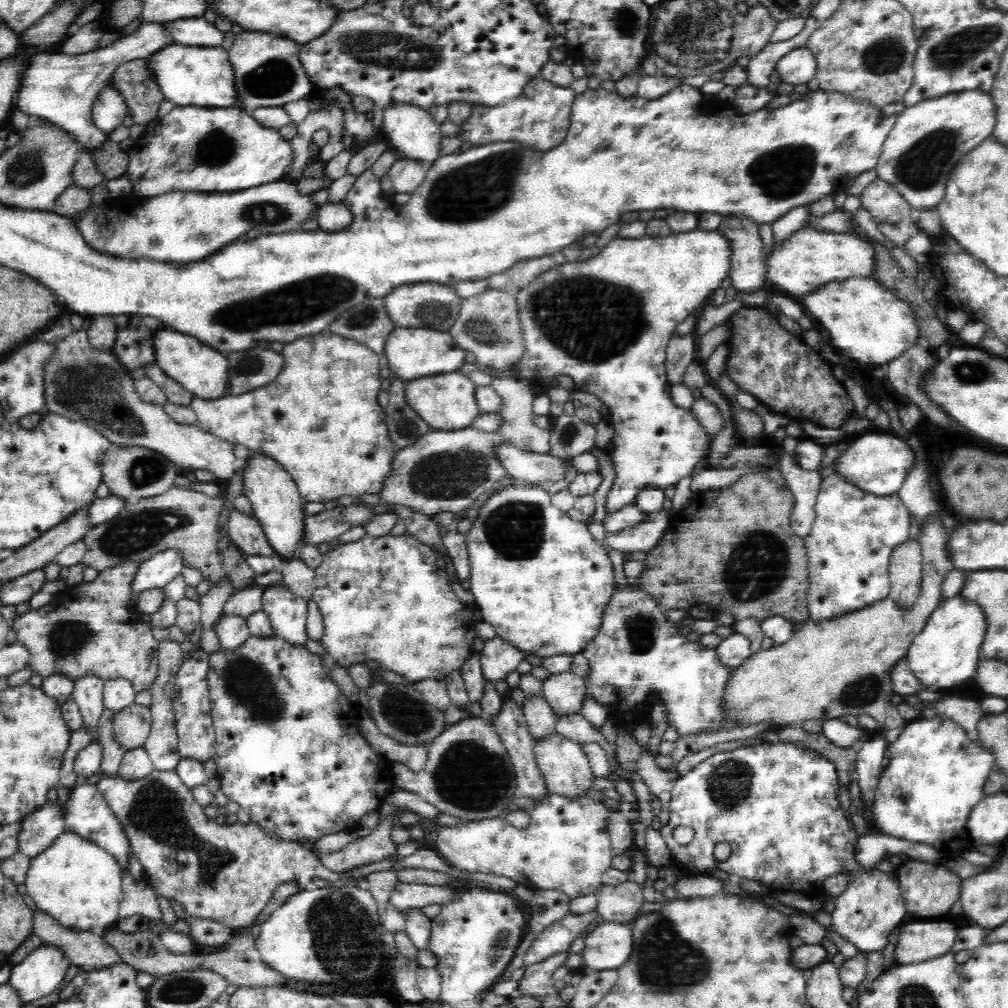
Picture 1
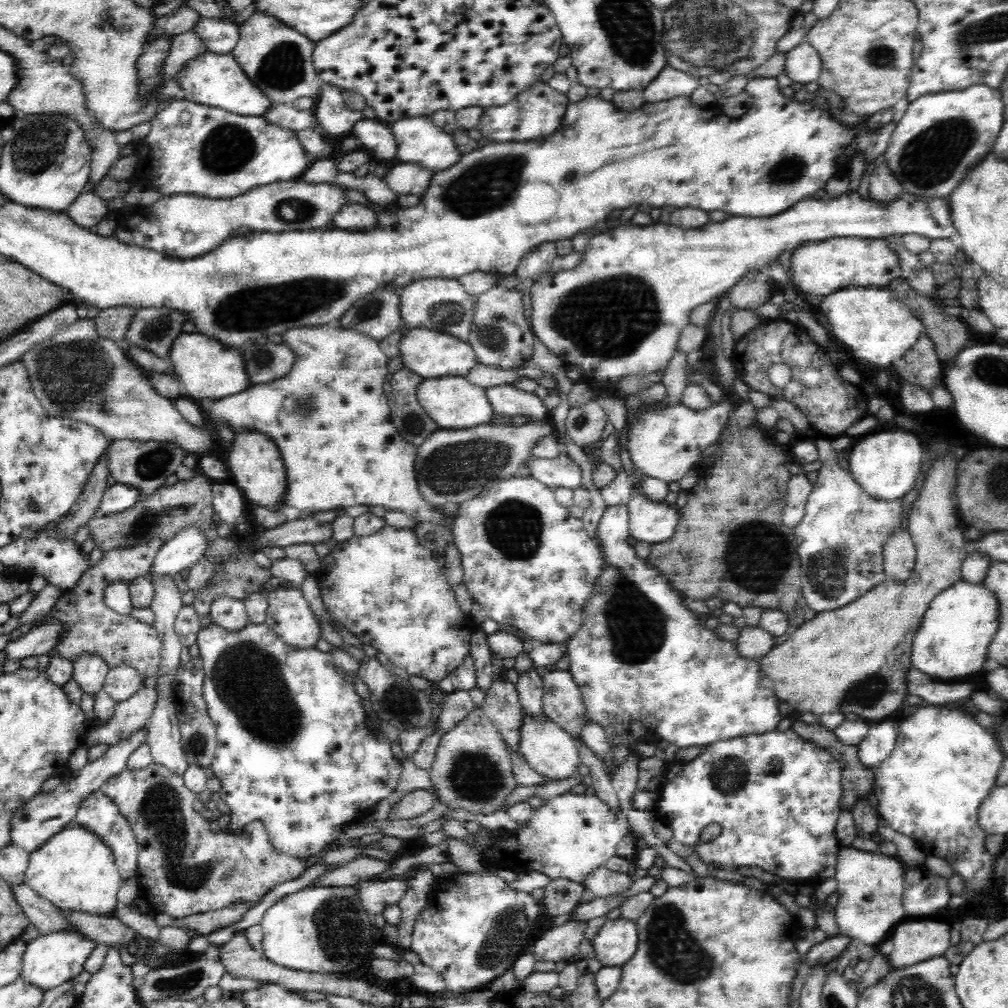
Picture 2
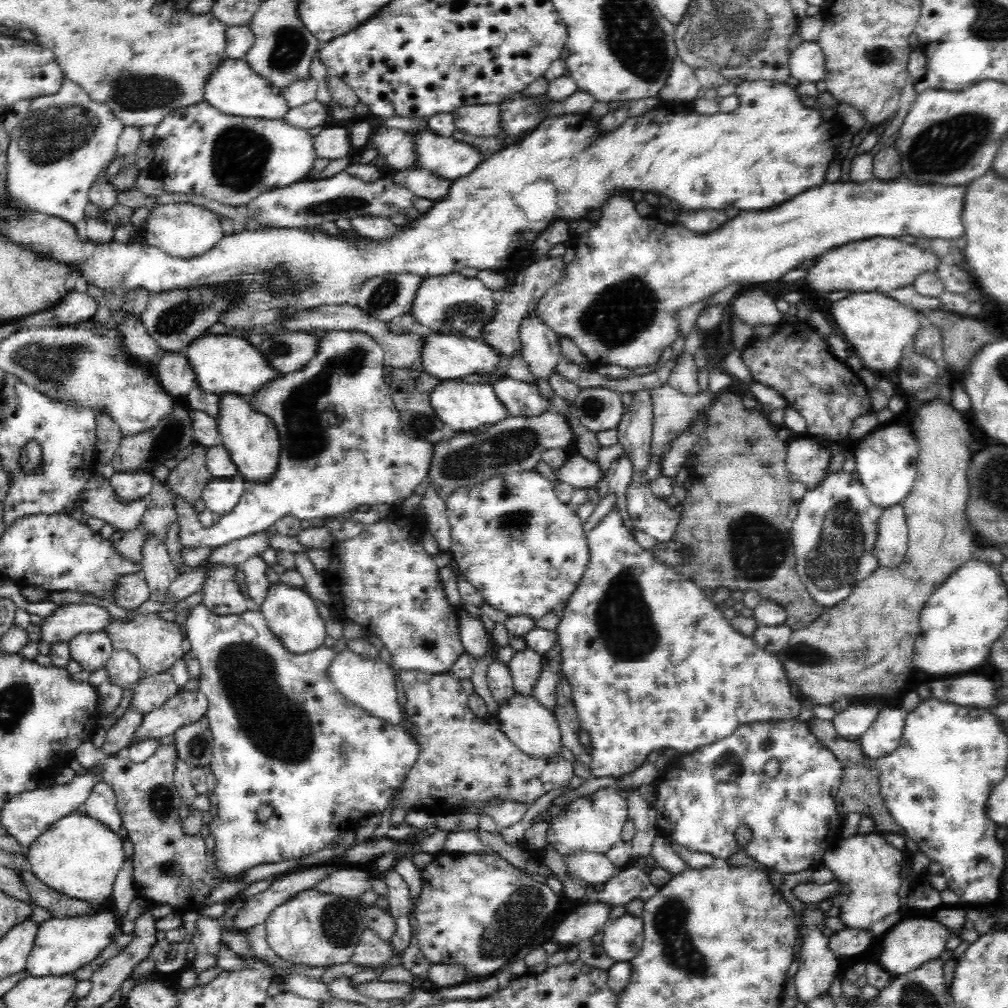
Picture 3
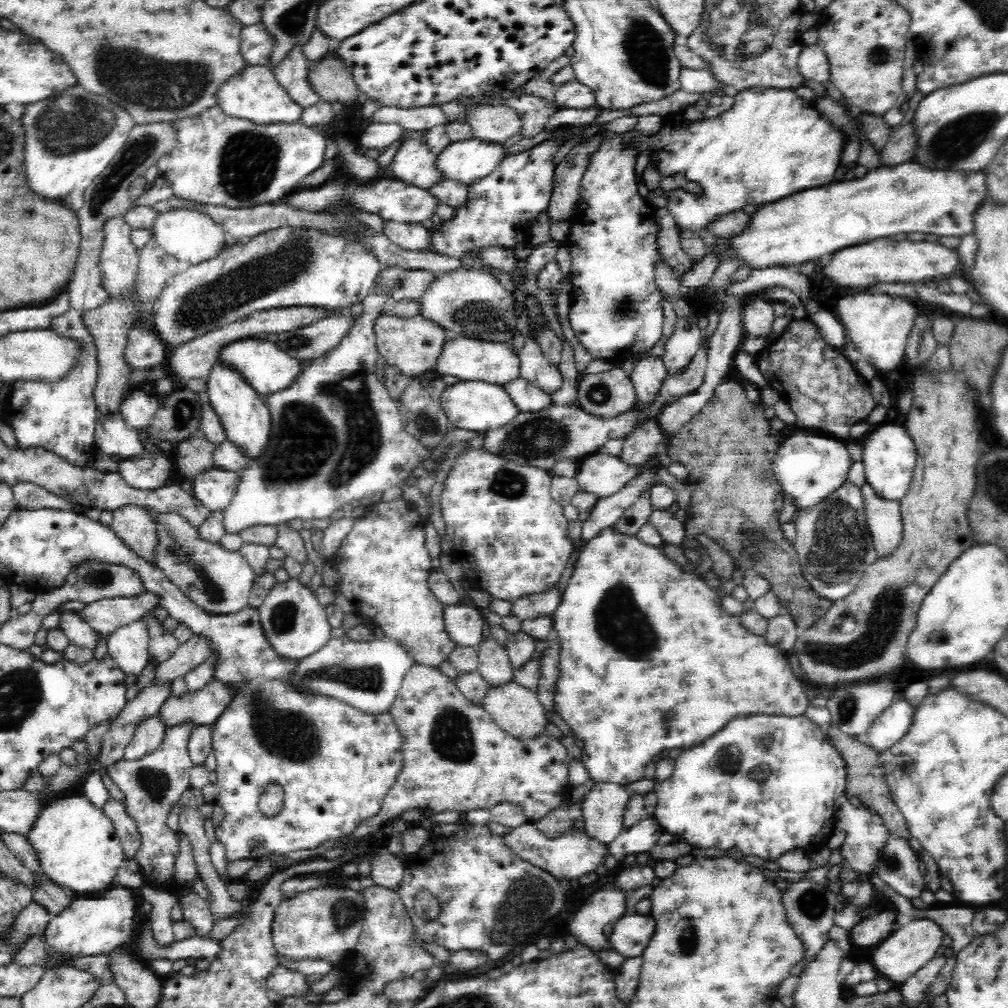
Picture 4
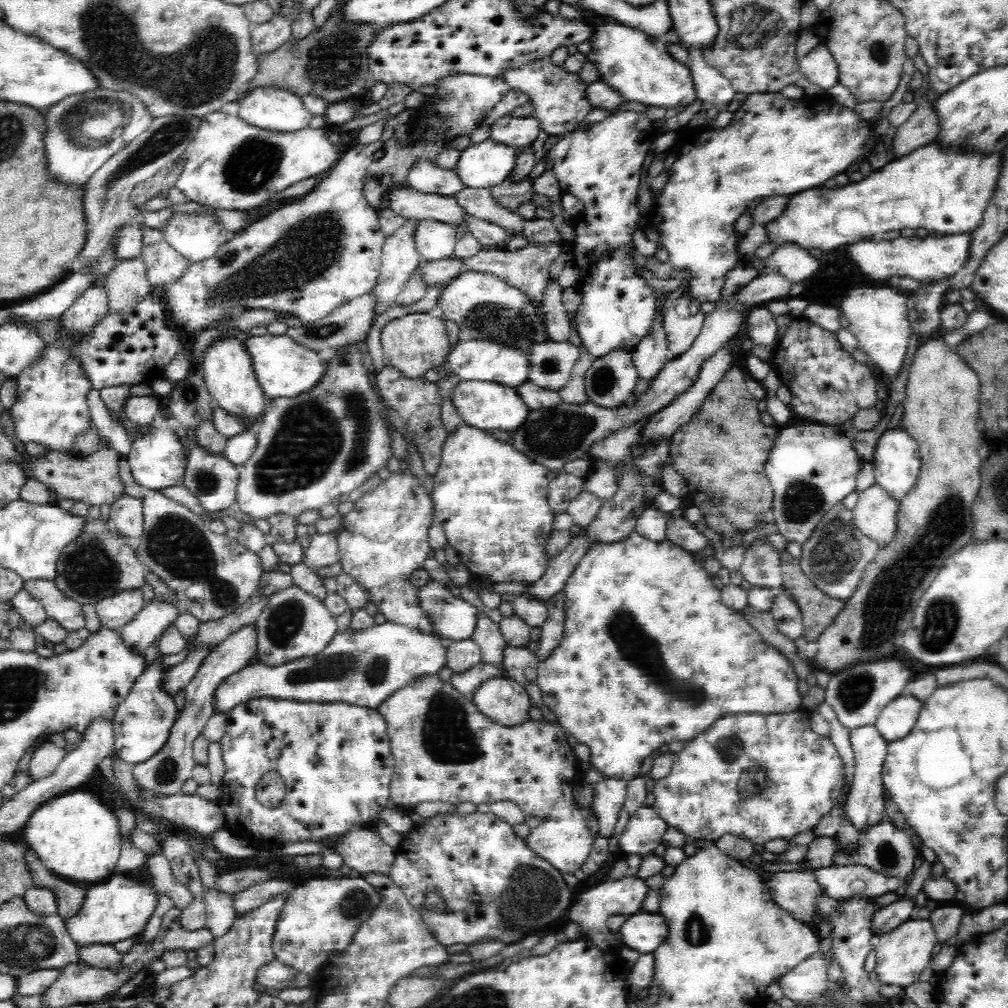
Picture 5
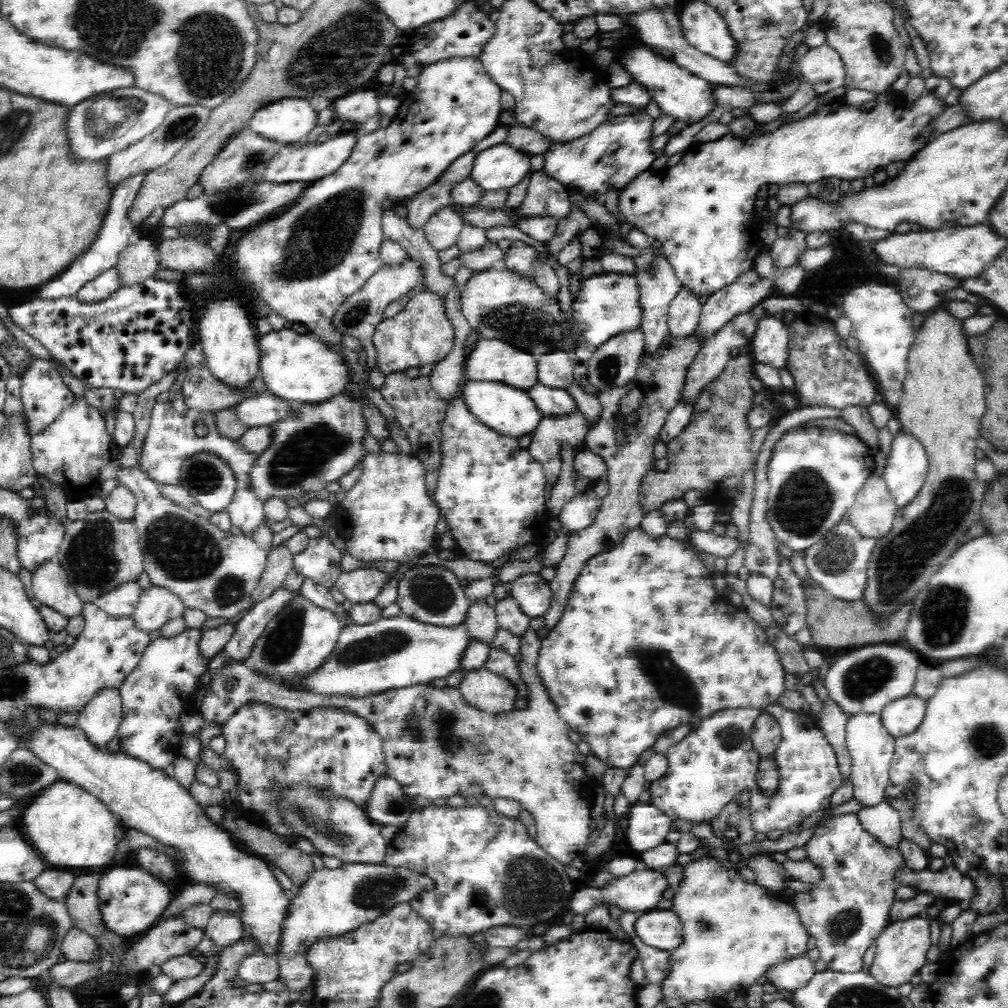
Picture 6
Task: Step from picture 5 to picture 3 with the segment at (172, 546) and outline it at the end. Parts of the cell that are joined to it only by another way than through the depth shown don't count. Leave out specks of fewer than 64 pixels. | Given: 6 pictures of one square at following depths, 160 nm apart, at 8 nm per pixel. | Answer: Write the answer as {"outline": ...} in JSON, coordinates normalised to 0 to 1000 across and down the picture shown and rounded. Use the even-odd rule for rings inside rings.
{"outline":[[[234,563],[208,563],[207,572],[200,583],[200,599],[216,611],[237,610],[249,604],[248,597],[240,590],[230,574]]]}

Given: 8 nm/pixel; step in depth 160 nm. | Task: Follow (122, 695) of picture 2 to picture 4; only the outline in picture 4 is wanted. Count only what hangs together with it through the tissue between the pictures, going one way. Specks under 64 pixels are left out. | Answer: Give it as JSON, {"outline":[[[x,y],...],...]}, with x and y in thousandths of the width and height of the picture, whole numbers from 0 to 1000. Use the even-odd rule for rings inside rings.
{"outline":[[[134,616],[106,631],[106,649],[126,671],[137,671],[147,659],[148,630],[143,617]]]}

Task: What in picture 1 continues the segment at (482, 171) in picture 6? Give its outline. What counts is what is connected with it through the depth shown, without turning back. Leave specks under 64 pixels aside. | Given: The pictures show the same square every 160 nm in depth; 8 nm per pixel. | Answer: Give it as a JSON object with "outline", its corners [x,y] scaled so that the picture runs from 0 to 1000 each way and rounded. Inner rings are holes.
{"outline":[[[393,101],[379,108],[379,115],[380,124],[377,131],[385,137],[394,157],[419,160],[427,164],[435,159],[438,134],[435,128],[436,123],[431,121],[423,107],[404,103],[404,101]]]}

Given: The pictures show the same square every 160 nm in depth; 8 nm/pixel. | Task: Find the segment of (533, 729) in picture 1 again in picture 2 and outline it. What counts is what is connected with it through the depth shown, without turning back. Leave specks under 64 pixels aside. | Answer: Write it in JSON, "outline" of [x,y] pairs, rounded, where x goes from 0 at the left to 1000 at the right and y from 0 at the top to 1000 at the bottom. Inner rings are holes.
{"outline":[[[529,663],[515,671],[513,688],[522,711],[540,711],[538,672]]]}

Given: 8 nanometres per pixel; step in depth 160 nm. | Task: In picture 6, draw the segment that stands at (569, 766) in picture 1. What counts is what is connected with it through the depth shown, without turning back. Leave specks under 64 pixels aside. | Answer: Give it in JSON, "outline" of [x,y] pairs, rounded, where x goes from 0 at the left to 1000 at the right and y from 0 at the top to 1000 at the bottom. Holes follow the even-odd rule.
{"outline":[[[482,662],[462,667],[455,686],[465,700],[489,709],[513,703],[511,698],[515,690],[511,680]]]}

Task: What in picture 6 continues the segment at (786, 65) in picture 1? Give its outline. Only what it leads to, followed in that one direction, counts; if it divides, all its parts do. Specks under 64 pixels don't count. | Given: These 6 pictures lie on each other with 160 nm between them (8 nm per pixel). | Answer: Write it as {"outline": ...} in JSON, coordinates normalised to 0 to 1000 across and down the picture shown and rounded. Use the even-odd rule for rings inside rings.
{"outline":[[[819,43],[803,49],[793,59],[792,65],[798,81],[804,82],[812,95],[838,85],[837,63]]]}

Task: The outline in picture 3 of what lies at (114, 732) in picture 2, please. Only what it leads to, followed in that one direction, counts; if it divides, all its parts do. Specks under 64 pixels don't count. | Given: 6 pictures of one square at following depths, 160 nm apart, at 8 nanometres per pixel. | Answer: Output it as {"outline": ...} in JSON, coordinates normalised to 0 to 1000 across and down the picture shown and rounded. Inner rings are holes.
{"outline":[[[165,666],[140,673],[131,685],[126,704],[137,705],[139,709],[143,710],[155,702],[159,702],[178,686],[179,682],[172,676],[171,670]]]}

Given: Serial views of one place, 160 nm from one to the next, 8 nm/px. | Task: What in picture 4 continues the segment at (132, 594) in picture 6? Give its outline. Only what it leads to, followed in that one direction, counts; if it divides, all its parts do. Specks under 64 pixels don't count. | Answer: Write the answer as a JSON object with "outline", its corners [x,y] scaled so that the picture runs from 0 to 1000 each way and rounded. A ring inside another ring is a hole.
{"outline":[[[143,586],[136,592],[99,594],[83,600],[75,610],[99,631],[112,629],[117,623],[139,616],[139,611],[158,601],[156,589]]]}

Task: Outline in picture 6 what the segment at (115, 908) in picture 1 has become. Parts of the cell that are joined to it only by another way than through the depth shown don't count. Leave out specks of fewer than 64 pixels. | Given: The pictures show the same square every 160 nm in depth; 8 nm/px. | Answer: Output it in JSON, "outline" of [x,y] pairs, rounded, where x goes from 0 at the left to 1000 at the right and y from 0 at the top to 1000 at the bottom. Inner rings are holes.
{"outline":[[[58,774],[31,790],[20,812],[19,822],[49,861],[81,865],[107,862],[118,840],[122,822],[114,808],[75,777]]]}

